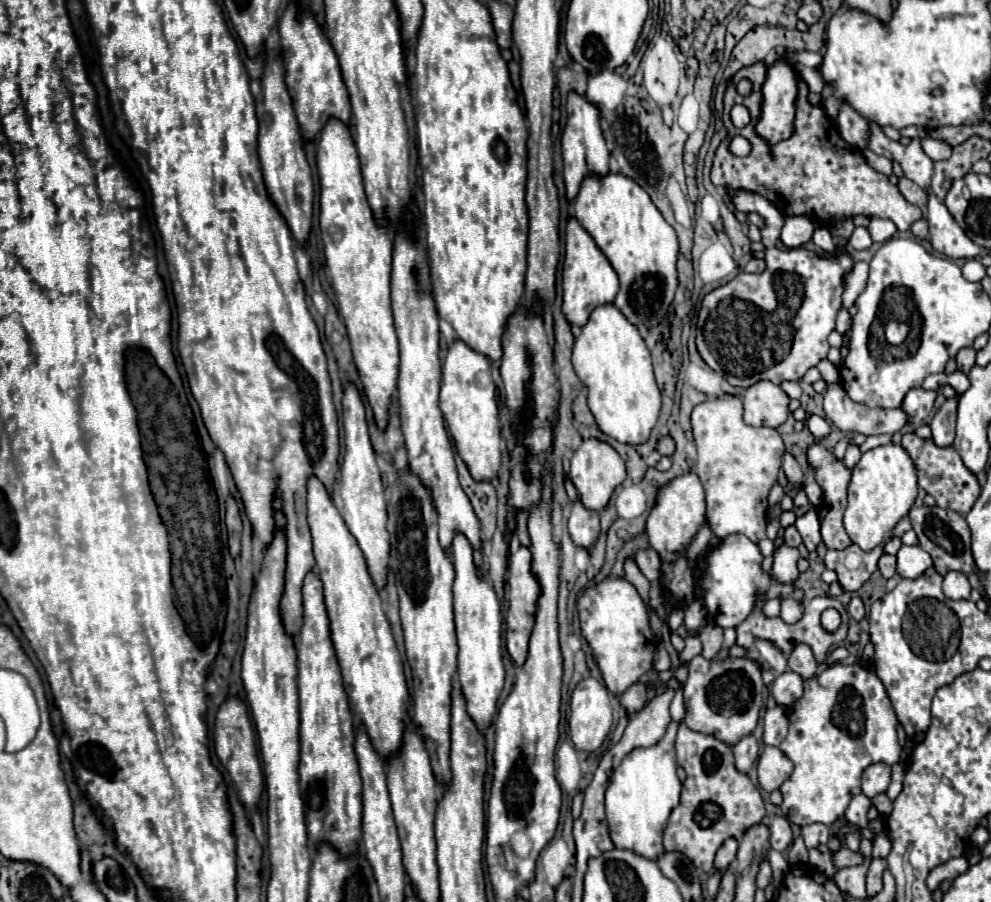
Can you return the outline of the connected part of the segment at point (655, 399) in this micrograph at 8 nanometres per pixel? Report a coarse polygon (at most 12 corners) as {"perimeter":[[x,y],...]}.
{"perimeter":[[599,305],[573,369],[605,435],[645,443],[661,409],[639,329]]}

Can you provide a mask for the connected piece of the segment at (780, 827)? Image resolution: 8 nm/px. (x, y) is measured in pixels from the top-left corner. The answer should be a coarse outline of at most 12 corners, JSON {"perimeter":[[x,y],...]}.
{"perimeter":[[785,817],[771,821],[769,845],[785,851],[793,843],[793,831]]}

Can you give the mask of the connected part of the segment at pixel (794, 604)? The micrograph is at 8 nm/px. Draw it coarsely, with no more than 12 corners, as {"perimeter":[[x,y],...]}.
{"perimeter":[[781,601],[780,617],[793,624],[803,617],[799,601]]}

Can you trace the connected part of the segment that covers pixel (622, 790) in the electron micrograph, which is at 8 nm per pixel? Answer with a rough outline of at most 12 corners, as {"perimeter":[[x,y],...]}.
{"perimeter":[[671,721],[633,749],[605,791],[609,837],[645,859],[663,855],[679,805]]}

